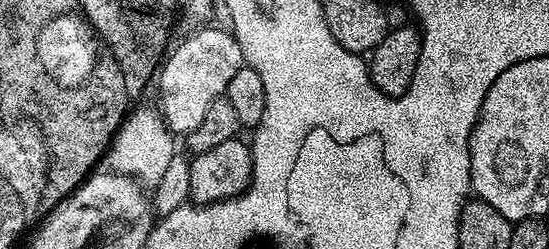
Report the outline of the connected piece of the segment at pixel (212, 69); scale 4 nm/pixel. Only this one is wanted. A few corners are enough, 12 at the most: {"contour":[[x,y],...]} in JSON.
{"contour":[[225,28],[175,44],[156,77],[156,105],[189,135],[244,67]]}

